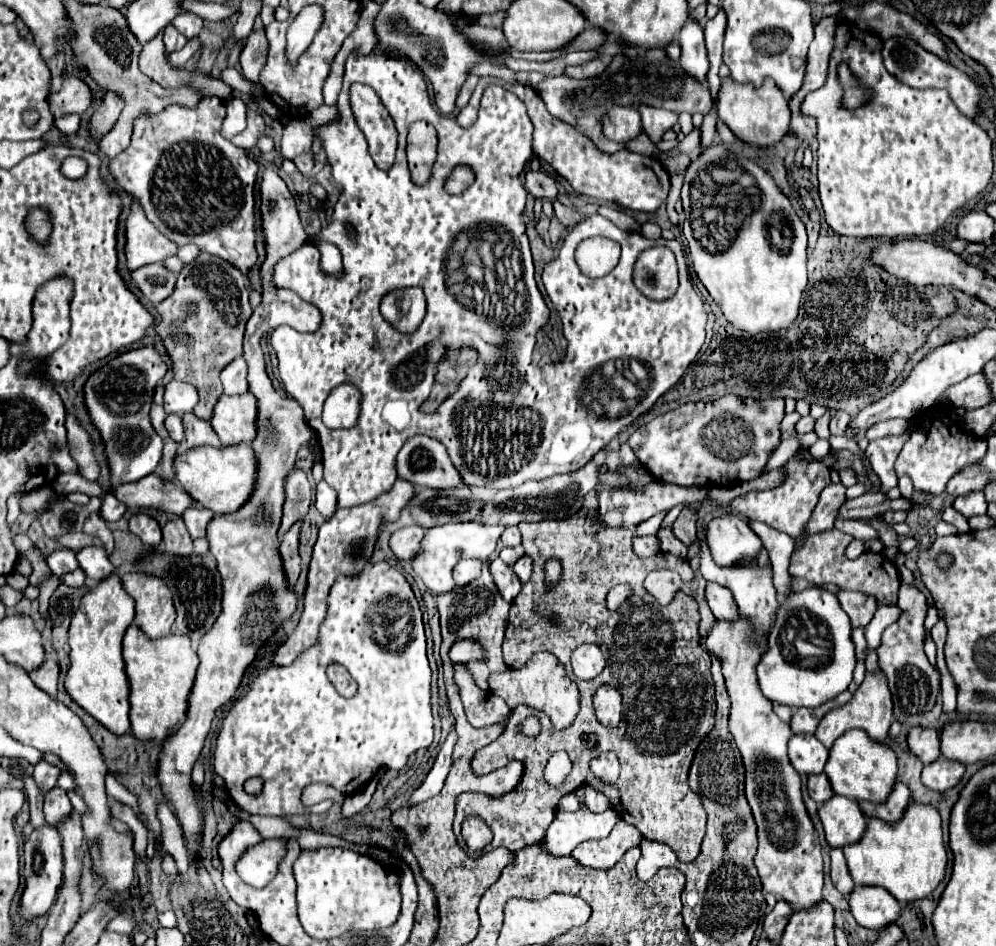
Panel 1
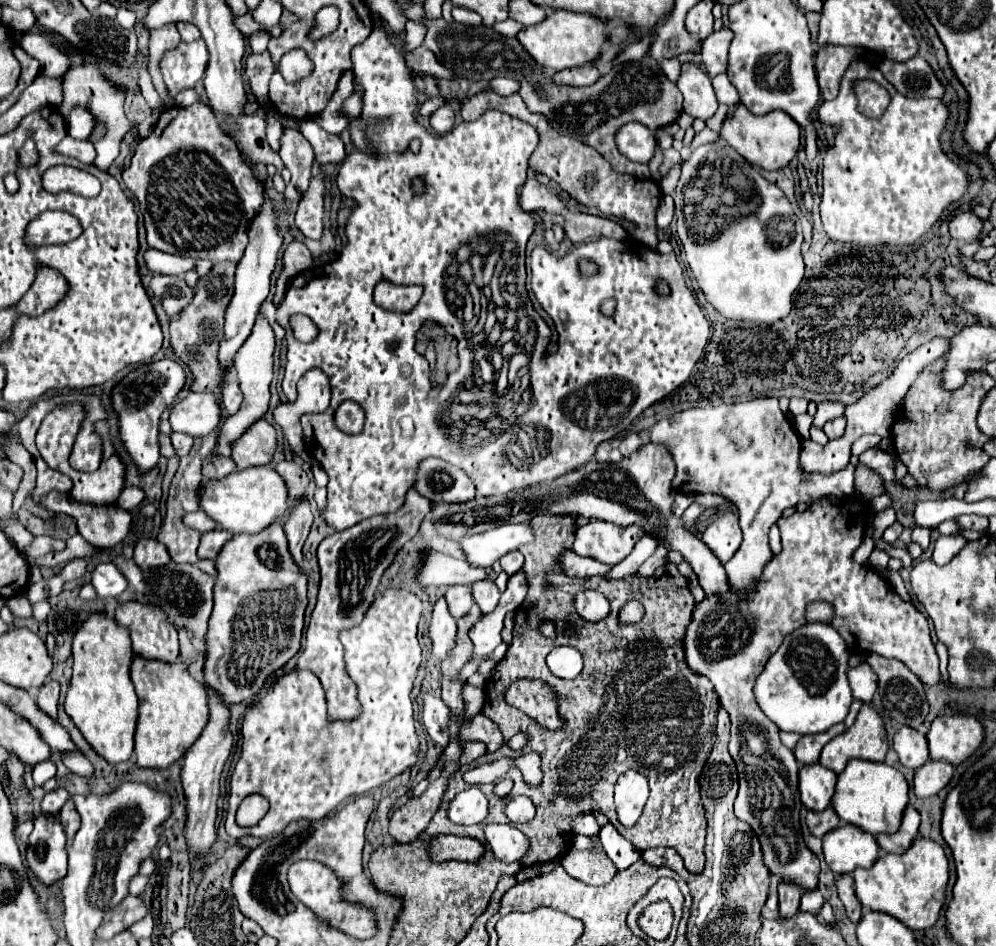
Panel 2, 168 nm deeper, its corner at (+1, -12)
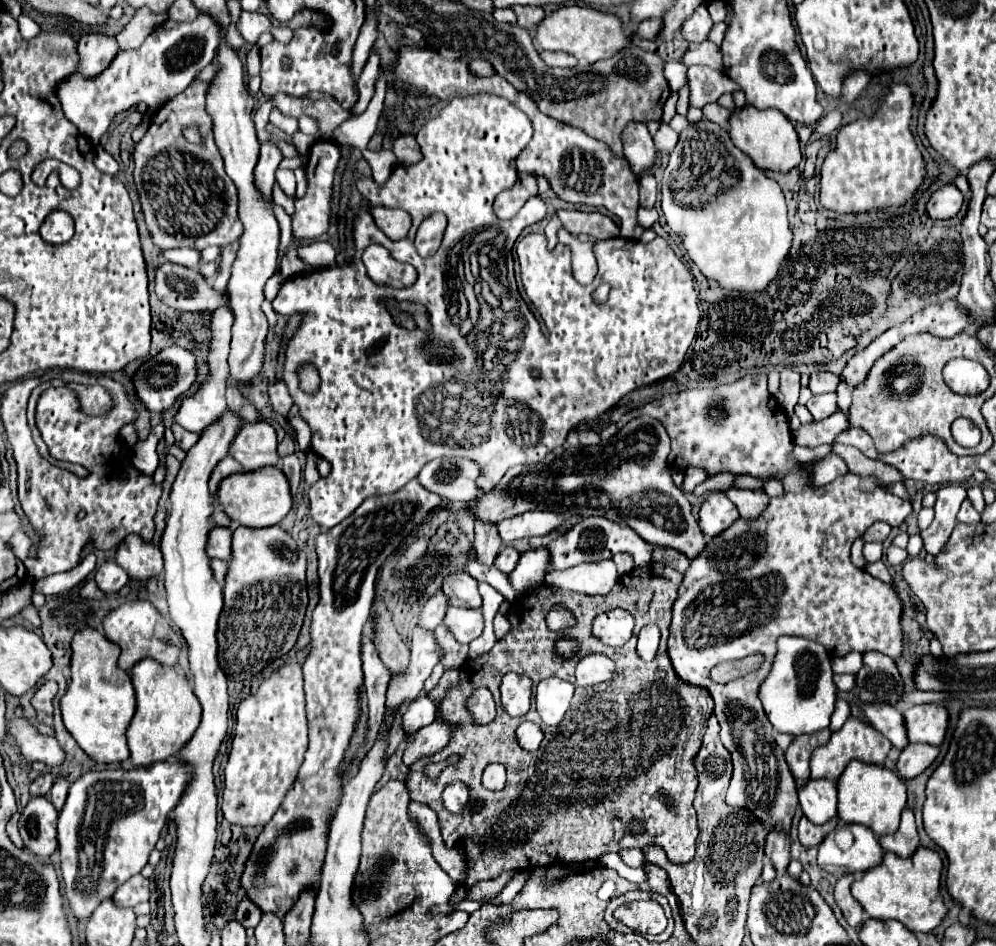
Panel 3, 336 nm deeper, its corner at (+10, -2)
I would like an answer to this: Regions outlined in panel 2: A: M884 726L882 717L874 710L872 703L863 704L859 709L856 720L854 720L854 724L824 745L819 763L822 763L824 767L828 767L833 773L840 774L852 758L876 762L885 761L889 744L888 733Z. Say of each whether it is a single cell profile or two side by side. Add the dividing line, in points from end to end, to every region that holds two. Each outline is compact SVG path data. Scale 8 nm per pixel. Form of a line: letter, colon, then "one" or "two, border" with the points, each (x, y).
A: one

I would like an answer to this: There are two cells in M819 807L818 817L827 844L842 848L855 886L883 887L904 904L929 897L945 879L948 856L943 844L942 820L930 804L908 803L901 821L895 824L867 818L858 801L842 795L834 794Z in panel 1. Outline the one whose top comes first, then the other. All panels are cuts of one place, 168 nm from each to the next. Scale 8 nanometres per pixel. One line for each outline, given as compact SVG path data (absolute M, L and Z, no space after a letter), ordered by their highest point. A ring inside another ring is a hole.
M834 794L832 799L819 807L818 817L827 844L832 848L844 848L863 838L868 818L861 811L858 801Z
M908 803L901 821L884 823L868 818L863 838L842 848L855 886L883 887L900 904L920 901L935 892L945 879L947 851L943 844L942 820L930 804Z

